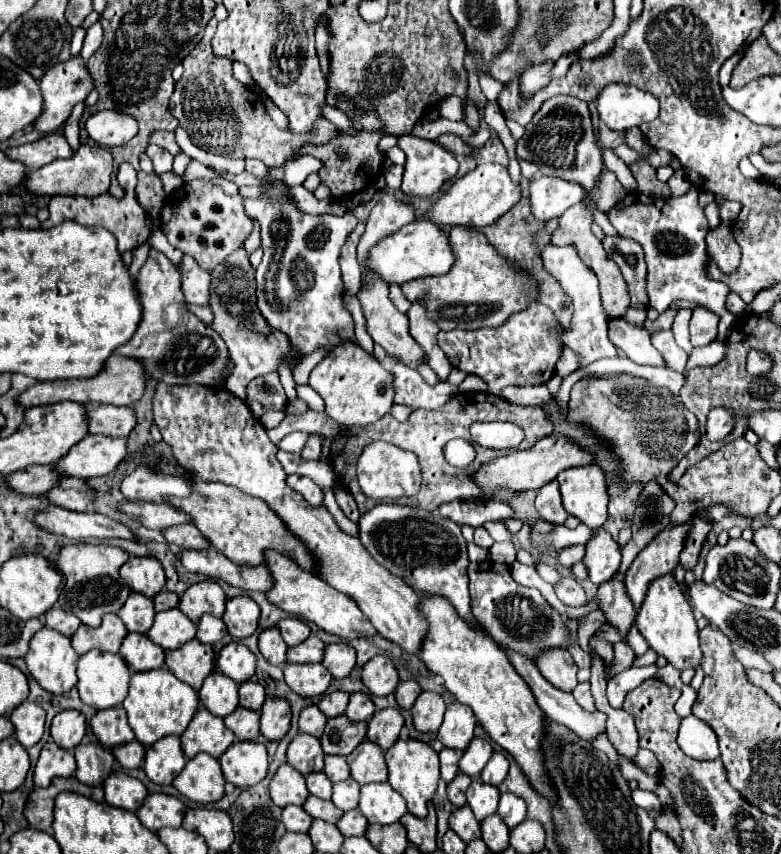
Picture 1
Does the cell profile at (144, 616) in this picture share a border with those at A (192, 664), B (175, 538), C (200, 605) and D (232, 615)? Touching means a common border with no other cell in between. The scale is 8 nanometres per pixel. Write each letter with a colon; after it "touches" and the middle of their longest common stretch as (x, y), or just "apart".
A: apart
B: apart
C: apart
D: apart

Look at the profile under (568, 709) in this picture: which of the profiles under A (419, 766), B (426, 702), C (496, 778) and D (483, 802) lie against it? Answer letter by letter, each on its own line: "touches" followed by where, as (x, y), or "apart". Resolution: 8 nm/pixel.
A: apart
B: apart
C: apart
D: apart

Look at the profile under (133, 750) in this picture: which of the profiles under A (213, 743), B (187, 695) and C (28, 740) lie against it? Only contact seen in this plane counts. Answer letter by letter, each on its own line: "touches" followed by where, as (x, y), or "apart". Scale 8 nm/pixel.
A: apart
B: touches (140, 742)
C: apart

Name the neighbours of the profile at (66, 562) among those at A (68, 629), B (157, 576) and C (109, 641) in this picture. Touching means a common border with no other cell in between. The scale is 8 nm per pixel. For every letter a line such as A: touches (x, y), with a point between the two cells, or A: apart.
A: touches (70, 613)
B: touches (122, 576)
C: touches (101, 620)

